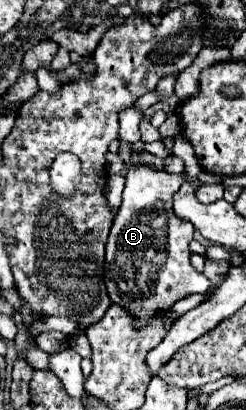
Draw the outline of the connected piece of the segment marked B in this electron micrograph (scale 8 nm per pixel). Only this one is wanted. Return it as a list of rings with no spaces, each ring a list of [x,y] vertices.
[[[146,165],[130,167],[122,205],[118,207],[106,241],[106,289],[112,303],[126,309],[134,327],[146,327],[158,313],[172,307],[190,293],[210,289],[210,279],[190,265],[190,247],[194,225],[180,219],[172,209],[172,197],[180,189],[184,175],[156,171]]]

